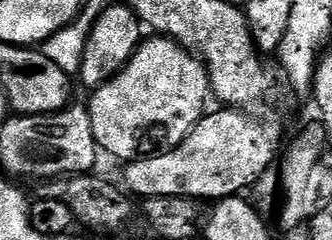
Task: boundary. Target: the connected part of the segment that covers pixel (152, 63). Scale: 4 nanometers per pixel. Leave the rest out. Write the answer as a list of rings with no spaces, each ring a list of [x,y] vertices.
[[[160,35],[150,38],[142,40],[128,63],[105,85],[92,90],[93,98],[87,101],[98,150],[117,157],[128,155],[128,141],[180,146],[207,112],[205,100],[210,100],[211,90],[204,65],[178,41]]]

